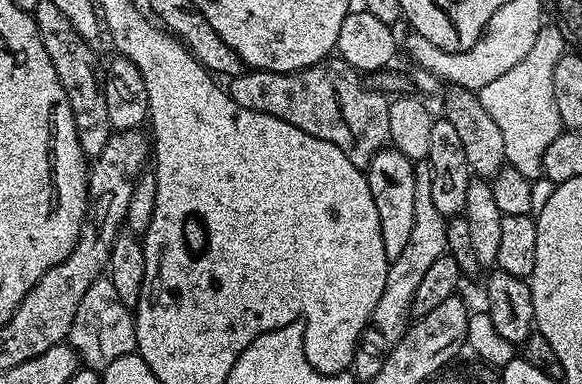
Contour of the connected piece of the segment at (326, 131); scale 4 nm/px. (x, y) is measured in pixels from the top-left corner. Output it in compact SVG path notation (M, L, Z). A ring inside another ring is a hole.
M330 57L321 59L314 67L308 67L302 71L289 71L286 75L278 71L255 71L252 69L242 70L241 74L234 75L228 80L227 90L230 97L235 101L235 105L243 105L243 109L255 109L267 113L271 117L279 117L283 121L287 121L287 125L295 125L295 129L303 129L303 133L311 133L311 137L319 137L323 141L331 141L331 145L335 145L339 149L343 149L343 153L347 153L347 161L351 161L351 165L362 169L368 168L371 157L375 157L375 153L385 150L389 143L390 123L387 121L387 113L389 112L390 100L386 98L382 92L374 89L372 86L361 84L363 79L362 72L357 71L351 65L347 65L347 61L343 61L339 57Z

